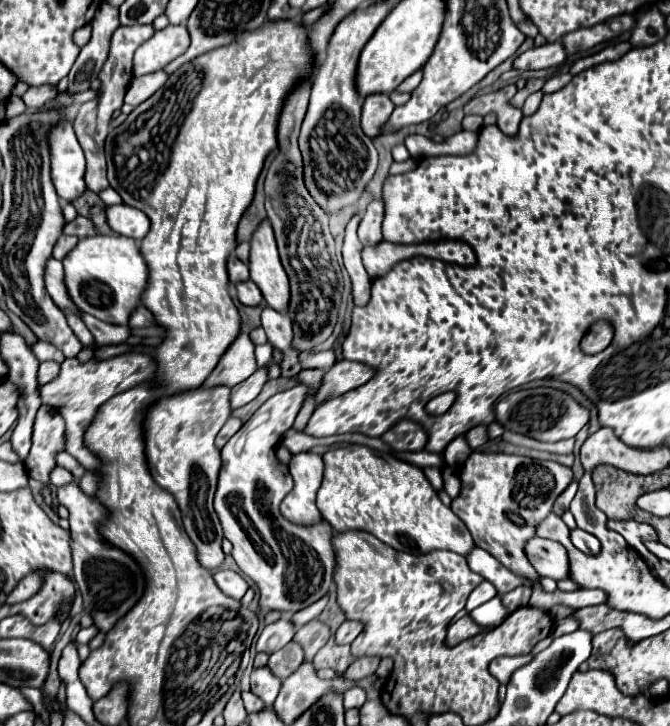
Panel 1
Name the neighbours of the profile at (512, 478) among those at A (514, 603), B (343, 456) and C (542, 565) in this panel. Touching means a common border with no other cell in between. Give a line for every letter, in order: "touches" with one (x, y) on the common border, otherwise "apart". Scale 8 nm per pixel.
A: touches (530, 594)
B: touches (464, 524)
C: touches (528, 557)

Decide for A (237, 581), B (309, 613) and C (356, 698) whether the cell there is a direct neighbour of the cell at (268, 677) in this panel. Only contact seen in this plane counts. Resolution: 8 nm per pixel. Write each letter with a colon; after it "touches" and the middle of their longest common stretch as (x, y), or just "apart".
A: apart
B: apart
C: apart

